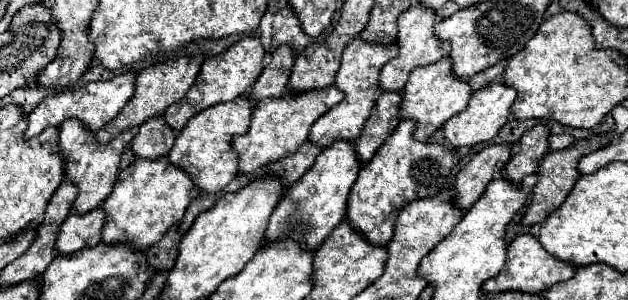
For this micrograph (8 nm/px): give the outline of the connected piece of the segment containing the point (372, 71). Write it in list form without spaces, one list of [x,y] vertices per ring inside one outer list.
[[[356,37],[352,39],[352,43],[344,49],[342,55],[342,65],[336,73],[336,87],[342,89],[344,93],[344,101],[340,101],[338,105],[334,105],[328,113],[324,113],[310,131],[310,141],[320,145],[320,147],[328,147],[332,145],[336,139],[346,139],[346,141],[354,141],[366,119],[370,117],[372,107],[376,105],[376,97],[380,95],[380,85],[378,85],[378,77],[380,71],[384,67],[386,61],[394,59],[398,55],[398,45],[390,43],[390,45],[378,45],[378,43],[366,43],[364,39]]]

